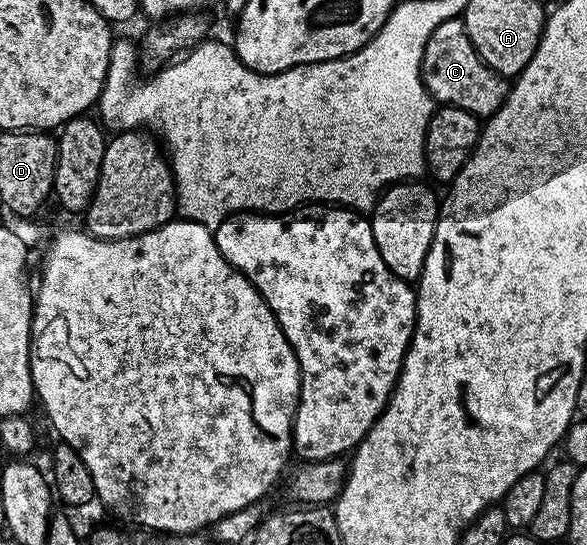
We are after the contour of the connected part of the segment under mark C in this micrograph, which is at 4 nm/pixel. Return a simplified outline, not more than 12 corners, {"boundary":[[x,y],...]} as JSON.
{"boundary":[[460,17],[434,27],[420,77],[433,102],[493,117],[509,82]]}

